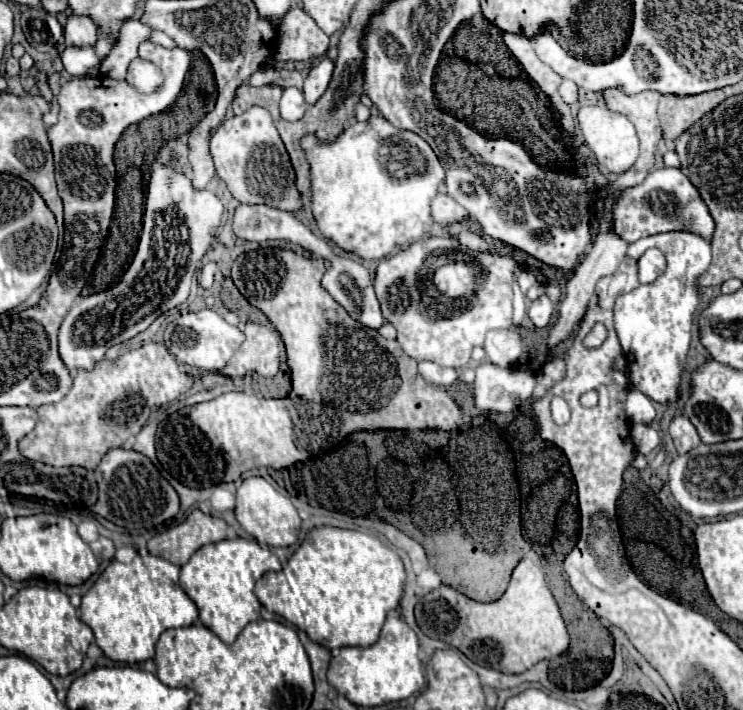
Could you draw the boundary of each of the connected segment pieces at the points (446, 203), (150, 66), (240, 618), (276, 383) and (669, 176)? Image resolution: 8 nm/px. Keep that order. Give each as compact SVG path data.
M438 193L432 199L432 217L440 225L446 225L446 223L454 223L454 221L460 221L460 219L468 217L468 213L452 197L448 197L446 193Z
M136 57L126 73L126 81L136 89L142 91L144 95L150 95L154 91L158 91L158 87L162 87L162 71L158 71L158 67L154 67L154 63Z
M224 539L200 547L180 569L180 587L196 603L200 621L224 643L234 643L240 631L260 617L260 601L254 595L254 583L268 571L282 569L270 549L262 549L254 539Z
M286 359L280 363L278 375L270 379L268 387L270 387L270 393L272 393L270 397L280 397L280 399L282 399L282 397L288 397L288 393L292 391L292 383L290 383L290 367L288 367Z
M662 167L648 173L640 185L622 191L614 205L614 231L628 243L664 231L694 231L710 243L714 235L714 219L690 179L686 179L680 169Z

